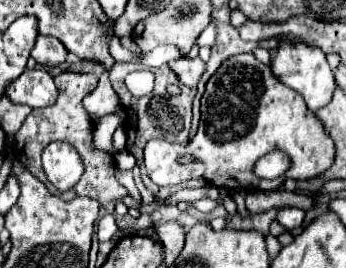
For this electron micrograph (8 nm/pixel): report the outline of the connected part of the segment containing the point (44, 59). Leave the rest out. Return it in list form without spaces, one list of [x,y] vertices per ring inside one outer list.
[[[37,36],[35,48],[31,50],[31,56],[45,68],[51,68],[55,64],[61,64],[65,60],[65,48],[57,38],[47,38],[47,36]]]

